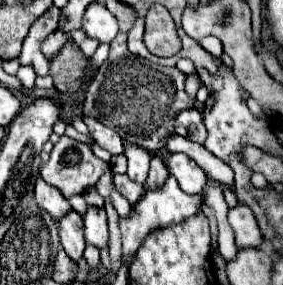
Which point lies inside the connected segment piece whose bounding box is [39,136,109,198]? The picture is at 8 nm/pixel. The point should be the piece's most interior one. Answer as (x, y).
(84, 169)

